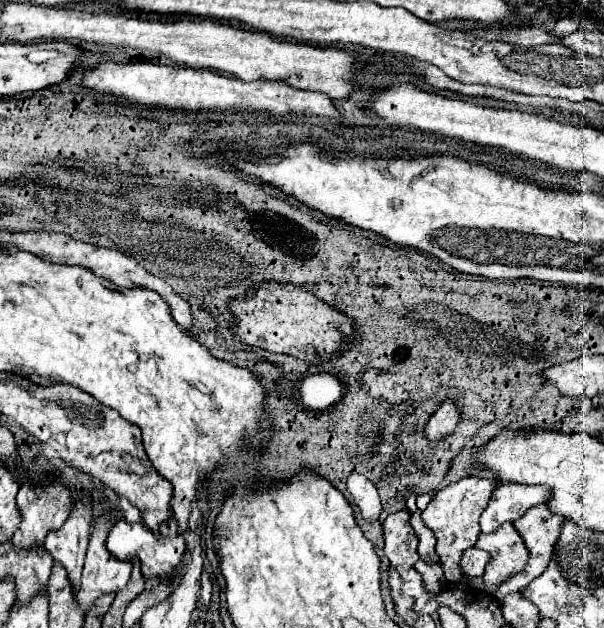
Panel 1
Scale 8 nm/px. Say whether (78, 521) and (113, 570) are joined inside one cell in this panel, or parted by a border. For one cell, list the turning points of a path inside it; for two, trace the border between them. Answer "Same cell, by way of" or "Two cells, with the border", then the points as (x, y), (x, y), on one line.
Two cells, with the border (74, 595), (77, 594), (81, 585), (81, 574), (94, 521)

